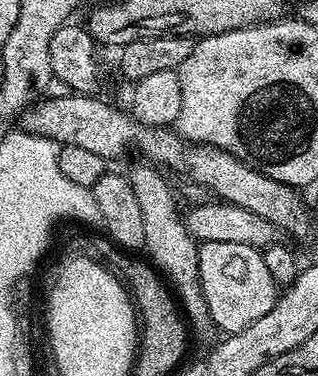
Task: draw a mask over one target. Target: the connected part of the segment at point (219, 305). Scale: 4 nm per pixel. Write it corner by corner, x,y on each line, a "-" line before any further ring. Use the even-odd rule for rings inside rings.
201,242
198,246
198,261
200,286
204,286
204,302
208,302
208,310
214,319
215,329
222,331
223,328
223,333
239,332
252,326
256,318
264,318
264,314
272,310
272,306
279,298
280,286
272,278
272,274
268,274
268,266
264,266
264,258
257,248
240,246
240,242

